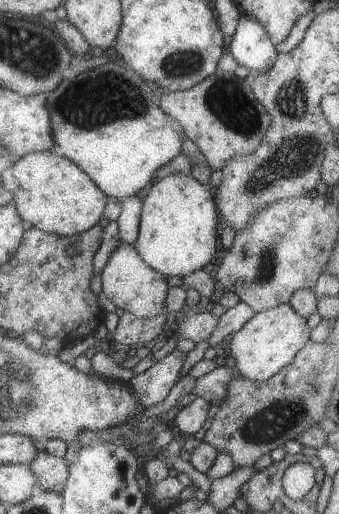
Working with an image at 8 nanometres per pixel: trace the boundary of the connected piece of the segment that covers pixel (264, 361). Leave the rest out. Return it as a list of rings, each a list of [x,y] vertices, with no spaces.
[[[281,304],[262,312],[248,321],[230,341],[230,353],[236,360],[240,374],[251,381],[268,380],[289,365],[297,353],[308,344],[311,328],[307,318],[289,304]]]

